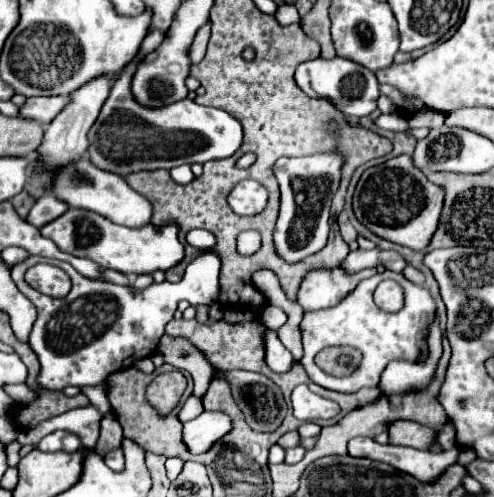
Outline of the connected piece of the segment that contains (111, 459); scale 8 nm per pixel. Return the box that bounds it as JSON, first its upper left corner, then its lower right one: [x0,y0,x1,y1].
[104,446,124,470]

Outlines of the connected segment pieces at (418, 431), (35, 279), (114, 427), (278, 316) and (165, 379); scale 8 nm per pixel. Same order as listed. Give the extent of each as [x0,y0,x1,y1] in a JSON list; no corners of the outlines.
[[389,420,436,450],[24,264,71,298],[92,412,122,456],[260,305,287,330],[148,370,184,414]]

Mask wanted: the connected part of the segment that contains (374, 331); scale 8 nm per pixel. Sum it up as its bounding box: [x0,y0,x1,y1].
[300,270,436,394]

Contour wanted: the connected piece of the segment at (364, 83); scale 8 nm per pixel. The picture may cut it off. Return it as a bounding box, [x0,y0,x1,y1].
[296,58,380,116]

